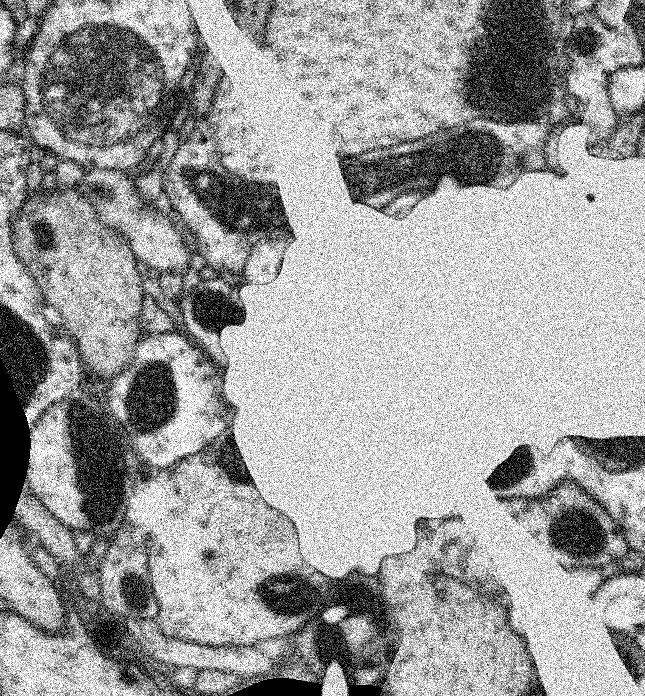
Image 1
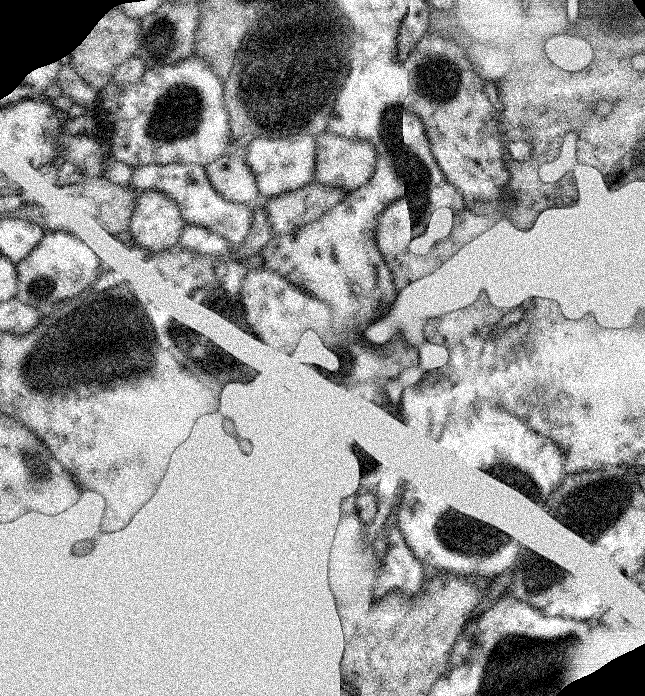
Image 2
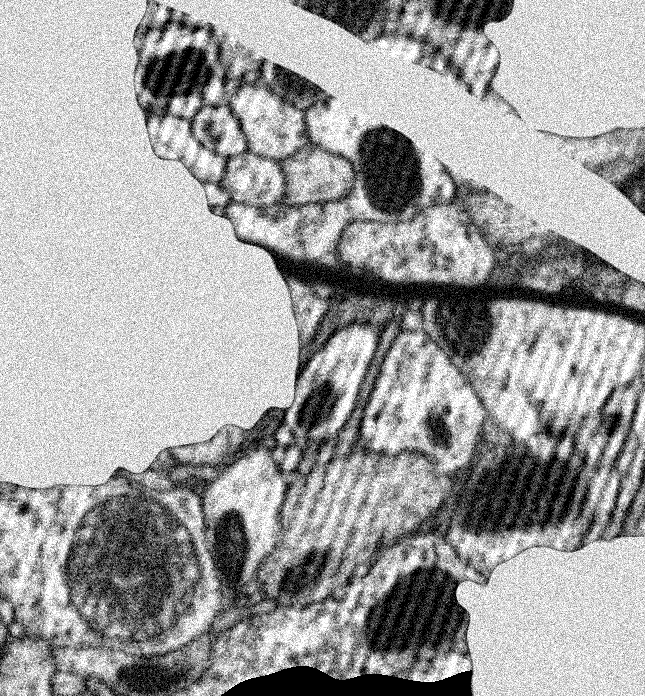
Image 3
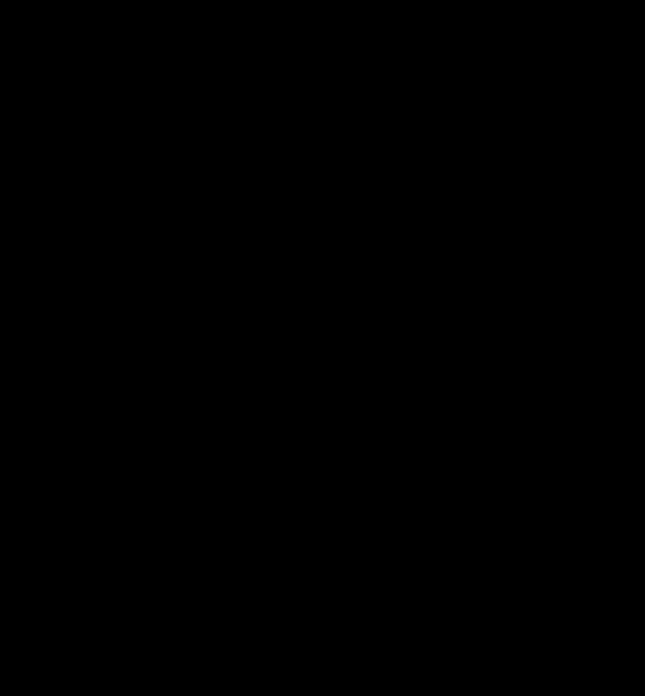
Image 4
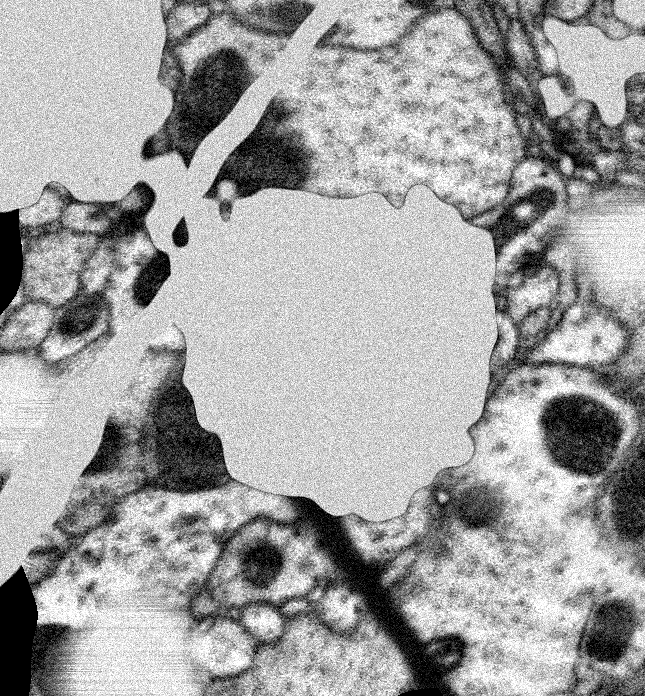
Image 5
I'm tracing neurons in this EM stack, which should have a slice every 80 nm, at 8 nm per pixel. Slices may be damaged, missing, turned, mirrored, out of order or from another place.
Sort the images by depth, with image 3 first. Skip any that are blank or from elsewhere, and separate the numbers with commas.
3, 1, 2, 5

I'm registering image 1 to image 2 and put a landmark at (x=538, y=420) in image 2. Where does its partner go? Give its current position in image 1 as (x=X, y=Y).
(x=188, y=469)

